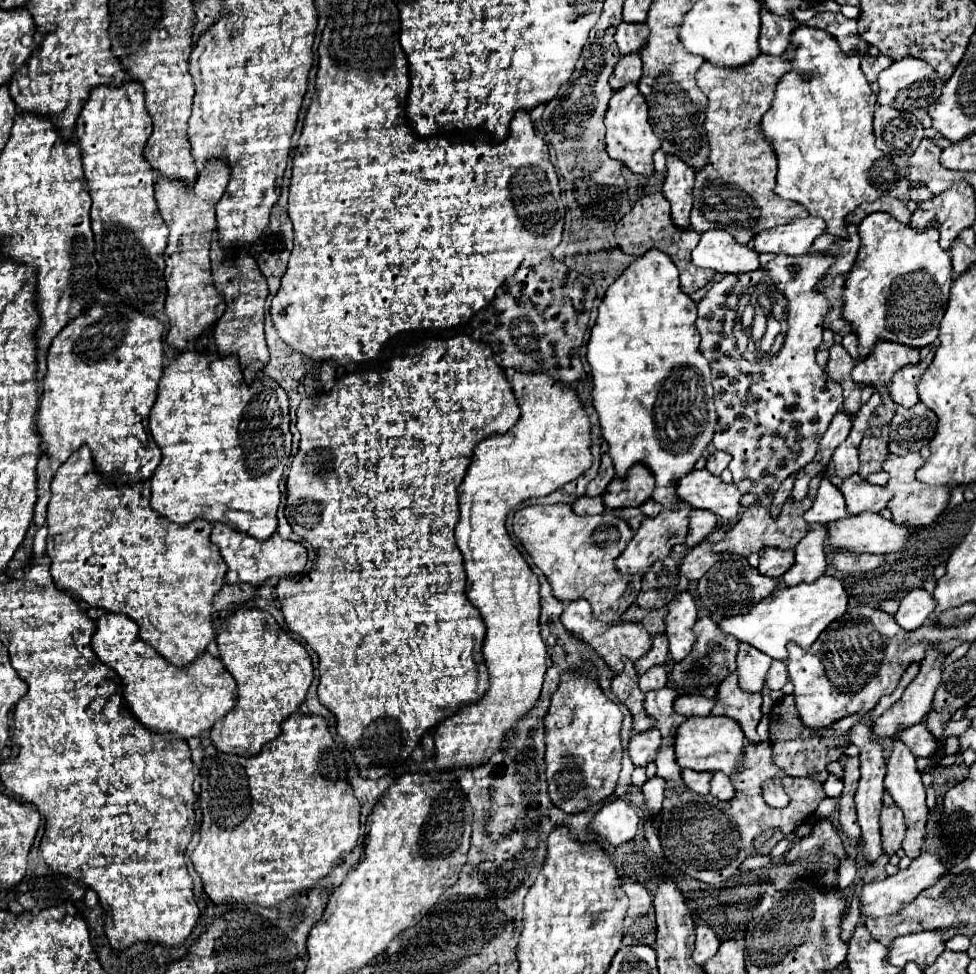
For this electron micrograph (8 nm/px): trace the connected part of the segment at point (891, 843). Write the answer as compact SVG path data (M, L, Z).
M893 803L893 807L883 807L881 811L881 839L883 839L883 851L887 855L893 855L905 837L905 819L901 815L901 809Z

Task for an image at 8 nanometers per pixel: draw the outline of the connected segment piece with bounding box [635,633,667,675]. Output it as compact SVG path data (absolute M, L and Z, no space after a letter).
M659 633L653 637L653 647L649 649L647 655L643 655L637 663L635 663L635 669L637 673L645 673L649 667L653 665L663 665L667 661L667 637L665 633Z

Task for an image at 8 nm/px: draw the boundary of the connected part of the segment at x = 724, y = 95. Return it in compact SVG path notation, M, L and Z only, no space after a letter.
M765 53L743 67L731 69L705 61L697 71L697 85L709 99L705 111L709 159L707 165L695 173L693 211L689 217L695 231L725 229L737 243L749 243L751 237L767 227L807 217L801 203L783 201L775 195L777 157L761 133L761 117L771 107L775 83L787 71L787 59Z

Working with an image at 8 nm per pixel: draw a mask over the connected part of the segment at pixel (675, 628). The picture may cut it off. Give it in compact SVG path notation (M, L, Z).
M679 593L673 603L669 603L669 613L665 617L669 655L673 661L683 661L697 641L693 633L693 623L697 621L697 607L689 593Z

